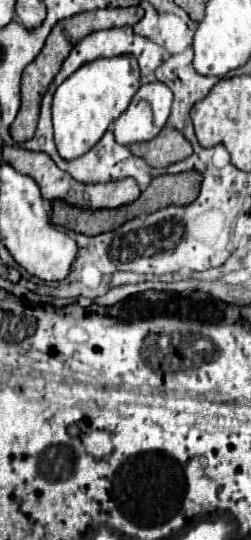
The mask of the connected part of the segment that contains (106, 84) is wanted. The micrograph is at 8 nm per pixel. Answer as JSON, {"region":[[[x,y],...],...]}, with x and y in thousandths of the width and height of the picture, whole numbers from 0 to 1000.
{"region":[[[530,102],[378,109],[267,143],[211,180],[211,231],[235,287],[267,298],[339,287],[410,254],[426,235],[514,198],[554,157],[562,135]]]}

